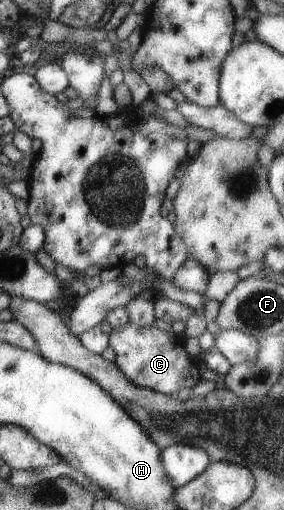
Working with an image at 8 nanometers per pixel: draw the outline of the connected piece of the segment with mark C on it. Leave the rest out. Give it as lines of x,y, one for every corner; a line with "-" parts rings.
129,323
122,328
114,328
109,334
109,347
114,351
115,363
123,375
136,386
170,396
176,396
183,389
194,388
198,382
198,367
184,351
184,337
174,332
160,331
156,326
138,327

